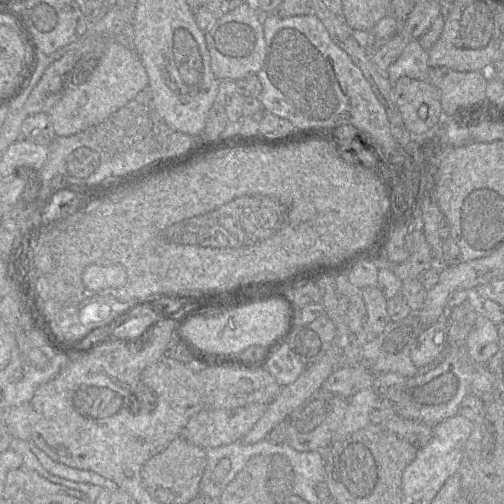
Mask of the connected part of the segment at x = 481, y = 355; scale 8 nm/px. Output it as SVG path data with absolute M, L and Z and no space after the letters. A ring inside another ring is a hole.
M479 314L464 345L475 364L486 365L499 349L497 326Z

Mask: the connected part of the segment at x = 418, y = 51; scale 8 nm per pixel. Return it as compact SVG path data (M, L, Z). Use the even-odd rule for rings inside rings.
M418 39L409 42L399 58L390 65L386 76L394 84L401 77L428 81L429 73L428 51L423 49Z

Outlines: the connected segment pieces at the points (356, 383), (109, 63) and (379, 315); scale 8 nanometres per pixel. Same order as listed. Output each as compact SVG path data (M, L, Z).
M363 367L337 368L320 389L349 399L361 390L372 388L375 375Z
M109 41L89 78L82 84L68 86L48 112L56 136L70 136L102 123L147 85L147 72L135 51L117 41Z
M368 286L361 290L366 306L366 322L359 335L351 334L350 343L365 345L376 339L391 321L387 312L387 299L377 286Z

